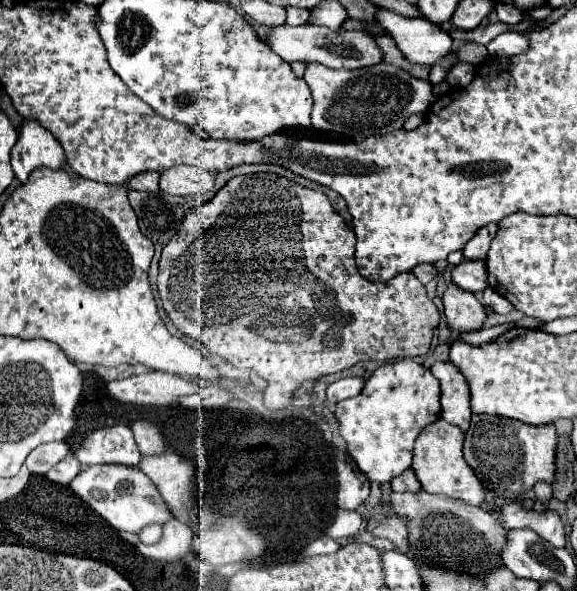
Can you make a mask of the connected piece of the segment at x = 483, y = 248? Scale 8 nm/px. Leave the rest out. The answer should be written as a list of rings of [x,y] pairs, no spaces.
[[[491,223],[491,225],[485,225],[483,229],[479,229],[475,233],[475,237],[463,249],[465,259],[485,259],[487,251],[489,251],[489,245],[491,245],[497,231],[499,231],[497,223]]]

